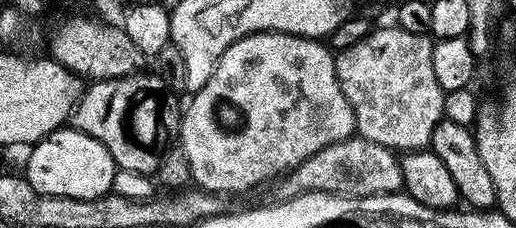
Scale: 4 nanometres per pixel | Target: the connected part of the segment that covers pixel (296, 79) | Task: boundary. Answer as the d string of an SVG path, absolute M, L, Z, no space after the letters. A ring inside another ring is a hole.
M251 33L238 39L220 56L210 79L191 96L192 102L182 109L178 145L190 163L192 181L207 193L244 193L271 177L291 173L322 147L356 133L356 116L338 83L333 50L310 37Z

